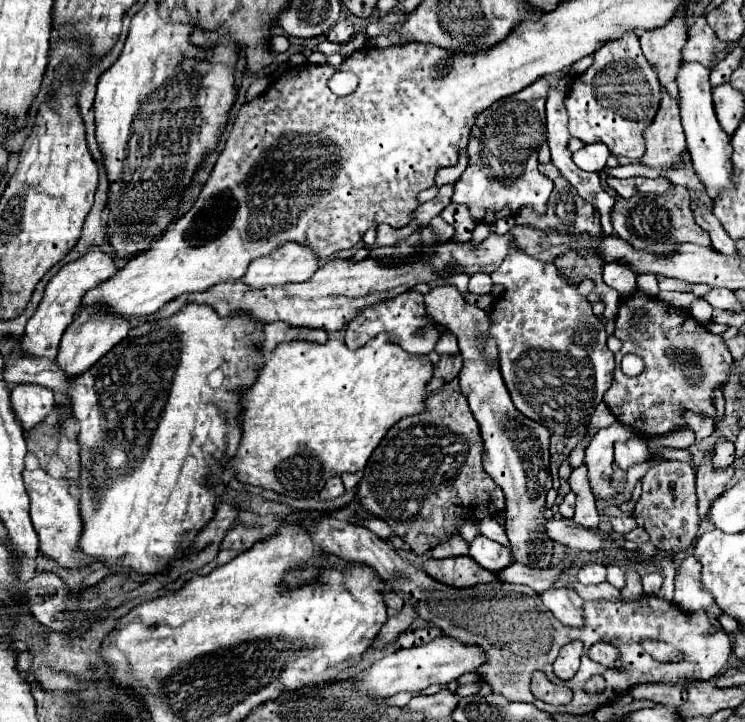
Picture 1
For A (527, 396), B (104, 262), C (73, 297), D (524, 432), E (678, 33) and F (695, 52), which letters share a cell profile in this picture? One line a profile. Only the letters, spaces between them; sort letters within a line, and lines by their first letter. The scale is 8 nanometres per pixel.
A
B C
D
E
F

